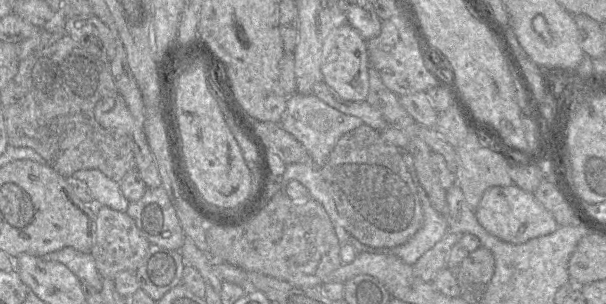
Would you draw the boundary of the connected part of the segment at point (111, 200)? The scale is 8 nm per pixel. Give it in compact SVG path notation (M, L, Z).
M96 169L79 170L71 177L86 183L95 206L107 206L113 210L126 212L128 201L120 190L120 184Z

